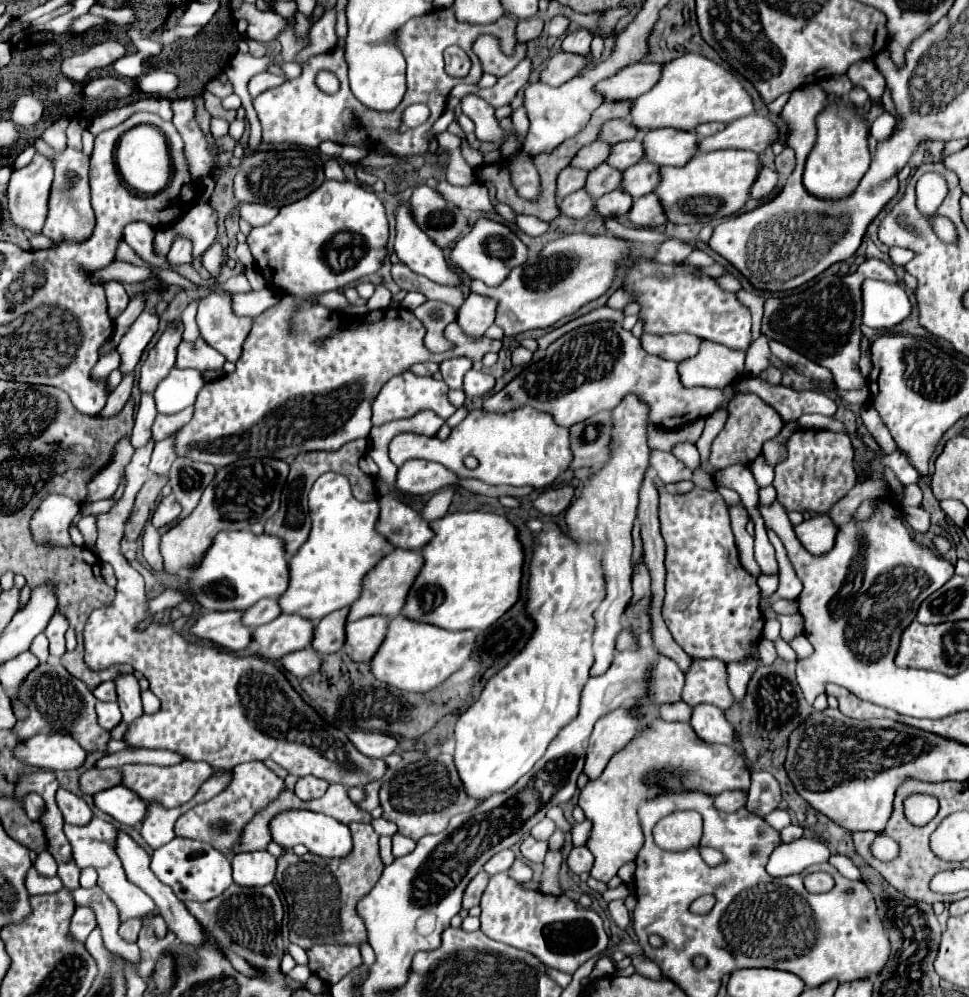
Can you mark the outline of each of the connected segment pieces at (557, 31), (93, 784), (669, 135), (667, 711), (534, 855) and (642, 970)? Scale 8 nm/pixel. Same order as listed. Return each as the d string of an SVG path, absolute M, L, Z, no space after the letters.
M559 14L553 17L547 25L548 35L554 37L560 37L567 31L569 20L567 17Z
M88 769L80 777L80 789L84 793L100 793L104 789L112 789L122 783L122 771L120 769Z
M672 127L650 129L644 135L644 159L656 165L682 167L698 153L698 135Z
M684 701L666 703L666 705L660 705L660 717L666 719L666 721L688 723L690 717L692 717L692 707L688 707Z
M530 835L530 837L526 837L526 839L522 841L520 851L522 851L522 855L524 855L528 861L540 863L540 861L544 861L544 855L546 855L546 851L548 851L548 843L546 843L546 841L538 841L538 839L534 839L534 837Z
M631 955L629 957L632 960L632 965L635 967L636 972L641 974L642 976L654 980L666 979L662 975L662 972L658 965L656 965L656 963L651 961L645 955Z

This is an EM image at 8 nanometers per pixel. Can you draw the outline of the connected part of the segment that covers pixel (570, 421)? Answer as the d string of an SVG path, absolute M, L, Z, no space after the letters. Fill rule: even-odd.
M598 321L592 325L582 325L556 339L548 347L544 359L526 365L526 369L502 391L490 395L484 401L484 409L506 413L510 409L518 409L520 405L532 405L534 409L552 413L560 425L572 427L576 421L584 421L584 417L592 417L604 409L614 409L624 395L636 393L640 399L648 401L652 423L656 427L678 429L686 421L696 421L700 415L712 415L718 407L730 403L738 393L754 393L772 405L786 423L804 413L820 413L826 417L836 413L836 401L822 391L796 391L792 387L772 385L762 377L746 377L724 389L686 389L680 383L676 365L678 363L674 361L646 353L640 339L634 337L632 331L626 331L620 323Z

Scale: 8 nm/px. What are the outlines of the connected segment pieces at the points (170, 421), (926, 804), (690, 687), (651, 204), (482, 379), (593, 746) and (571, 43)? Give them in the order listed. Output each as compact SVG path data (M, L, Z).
M189 406L176 414L157 414L151 428L154 443L169 437L182 426L186 425L192 419L193 413L194 407Z
M910 795L904 805L906 817L914 825L926 825L938 813L938 801L930 795Z
M694 661L686 673L684 701L692 707L698 703L712 703L726 711L734 703L726 677L728 671L722 661Z
M648 193L634 201L634 207L628 213L628 219L640 227L658 227L666 223L666 215L658 195Z
M470 369L464 375L464 393L466 397L482 397L494 387L494 377L484 371Z
M620 707L608 717L602 717L594 725L594 731L588 741L584 775L588 779L598 779L610 757L632 741L632 737L638 733L638 727L638 719L632 717L626 707Z
M580 29L576 33L568 33L568 37L564 37L562 41L562 49L566 53L574 53L574 55L586 55L590 51L590 43L592 43L592 35L586 29Z

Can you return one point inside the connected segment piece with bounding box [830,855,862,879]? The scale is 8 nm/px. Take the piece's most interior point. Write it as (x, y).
(847, 869)

